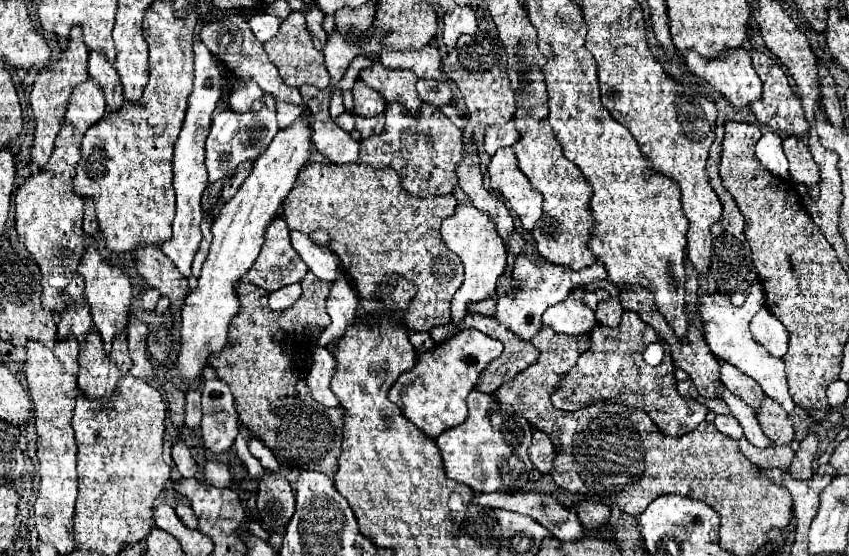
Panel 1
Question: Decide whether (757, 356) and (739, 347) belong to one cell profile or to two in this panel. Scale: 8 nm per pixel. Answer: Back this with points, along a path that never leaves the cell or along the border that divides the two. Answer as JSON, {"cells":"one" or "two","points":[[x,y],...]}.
{"cells":"one","points":[[748,356]]}

